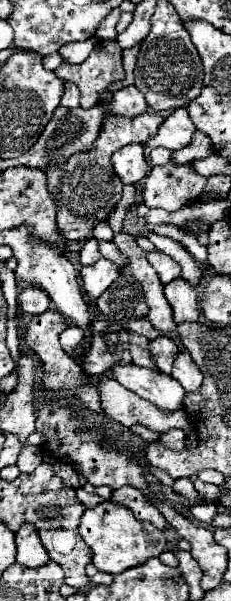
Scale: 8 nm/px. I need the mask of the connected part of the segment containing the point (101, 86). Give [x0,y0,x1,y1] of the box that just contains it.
[57,41,125,109]

